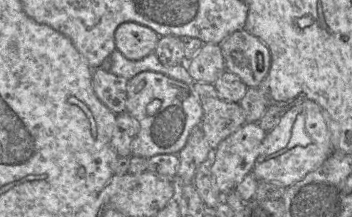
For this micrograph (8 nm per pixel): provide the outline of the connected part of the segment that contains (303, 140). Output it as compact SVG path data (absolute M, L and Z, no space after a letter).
M305 100L285 110L279 123L266 133L252 172L259 181L289 187L320 167L332 153L331 134L322 108Z

